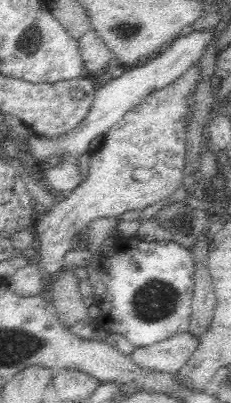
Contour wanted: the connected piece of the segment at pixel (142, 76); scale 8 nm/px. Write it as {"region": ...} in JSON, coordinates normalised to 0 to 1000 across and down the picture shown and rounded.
{"region":[[[931,55],[905,72],[835,77],[810,87],[758,92],[732,117],[697,129],[671,132],[636,154],[580,166],[541,169],[537,181],[472,199],[455,211],[416,223],[385,283],[359,303],[316,325],[255,342],[169,342],[134,335],[113,352],[87,352],[104,377],[152,387],[169,400],[199,400],[212,390],[307,390],[342,392],[377,380],[390,355],[429,337],[450,337],[489,310],[502,310],[532,290],[602,261],[658,226],[723,216],[732,206],[784,191],[831,161],[848,161],[861,141],[922,97],[918,74]]]}

